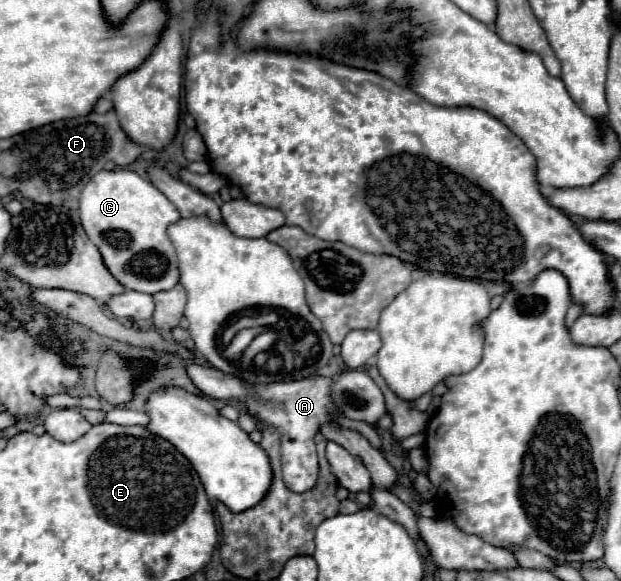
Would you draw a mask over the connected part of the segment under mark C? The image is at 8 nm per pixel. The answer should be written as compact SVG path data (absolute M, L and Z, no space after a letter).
M114 169L114 171L98 171L80 193L80 221L90 237L90 241L98 247L106 269L112 277L124 287L140 293L158 293L172 289L178 283L178 259L174 253L172 241L166 237L166 227L178 221L180 213L174 205L160 193L148 179L140 177L130 169Z

